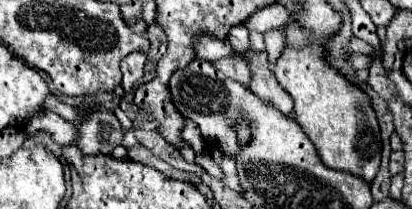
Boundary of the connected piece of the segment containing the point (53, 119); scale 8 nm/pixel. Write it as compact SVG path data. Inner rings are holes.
M49 110L41 112L39 116L35 116L35 118L23 128L23 132L27 134L27 138L33 138L33 136L37 136L39 132L45 132L45 134L47 134L55 144L59 144L59 146L67 146L67 144L71 144L71 142L75 140L75 130L73 130L73 126L67 124L67 122L63 122L57 114L49 112Z

